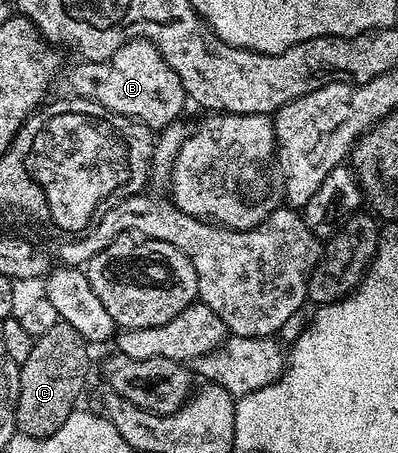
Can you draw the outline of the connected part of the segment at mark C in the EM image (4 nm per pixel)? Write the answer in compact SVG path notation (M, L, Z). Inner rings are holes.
M57 320L46 334L36 338L31 355L20 362L19 399L17 400L17 433L26 437L50 437L78 408L77 400L89 377L89 350L71 323Z

